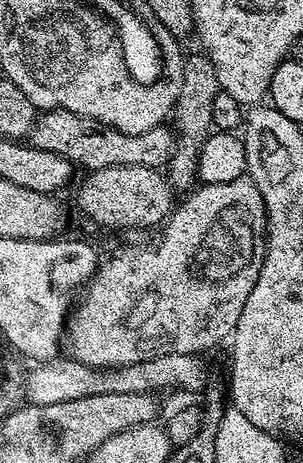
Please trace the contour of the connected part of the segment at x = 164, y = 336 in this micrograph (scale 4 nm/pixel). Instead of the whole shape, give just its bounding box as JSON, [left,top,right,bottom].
[68,177,266,368]

